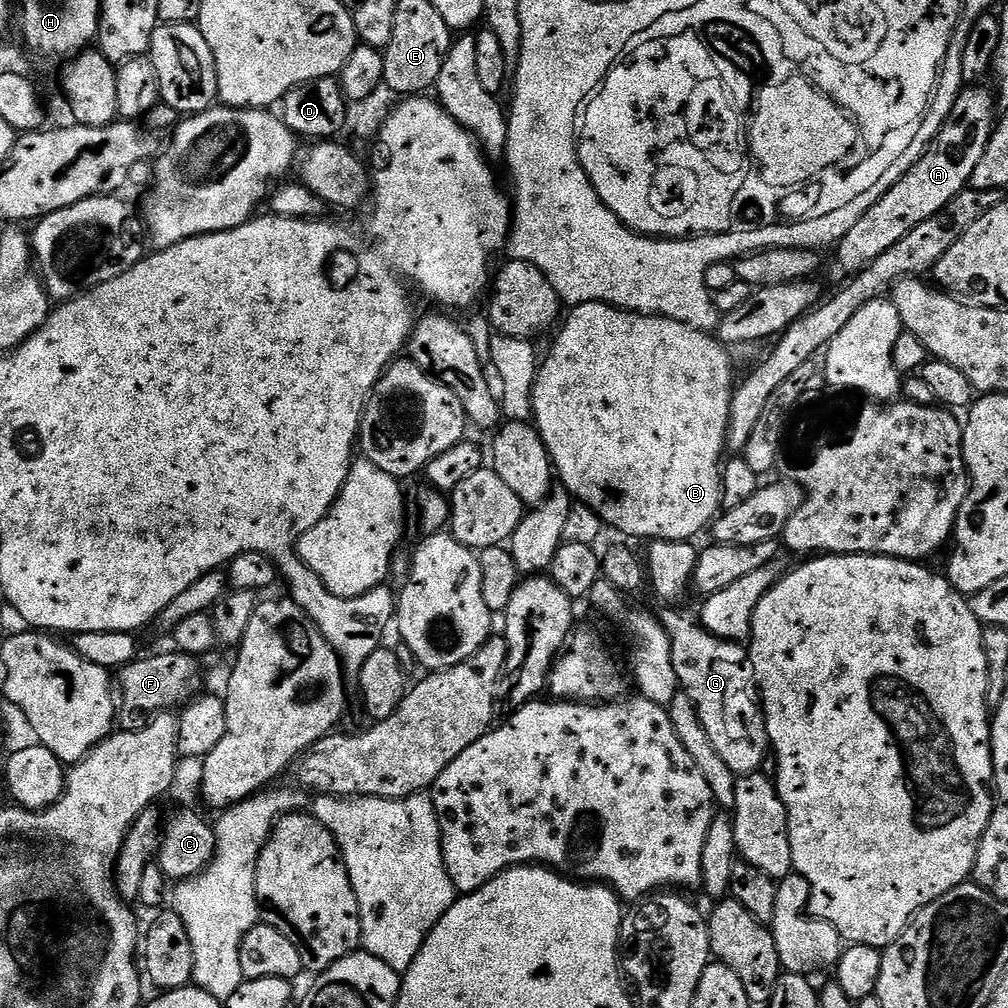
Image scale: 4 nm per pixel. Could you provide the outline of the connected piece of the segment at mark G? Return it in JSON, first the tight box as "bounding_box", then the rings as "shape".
{"bounding_box":[658,610,770,776],"shape":[[[680,610],[668,611],[672,612],[660,612],[658,617],[672,640],[673,664],[677,682],[690,698],[690,702],[694,702],[706,735],[710,738],[714,750],[718,750],[718,758],[722,758],[722,762],[726,762],[726,766],[730,766],[730,770],[737,776],[761,771],[763,759],[770,753],[770,745],[764,714],[754,695],[754,677],[749,649],[743,643],[723,640],[710,634],[705,628],[701,628],[693,617],[691,620],[690,617],[676,612]]]}

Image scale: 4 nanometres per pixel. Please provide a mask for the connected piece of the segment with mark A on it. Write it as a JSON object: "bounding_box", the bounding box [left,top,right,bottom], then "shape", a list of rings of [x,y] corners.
{"bounding_box":[835,86,998,274],"shape":[[[968,86],[961,91],[950,110],[944,125],[937,136],[930,141],[925,152],[921,154],[910,170],[895,182],[892,189],[887,190],[876,205],[871,206],[866,214],[855,217],[848,233],[835,245],[836,264],[847,274],[855,274],[863,270],[878,254],[890,250],[894,242],[906,238],[918,222],[926,222],[926,218],[934,218],[950,198],[954,198],[963,188],[969,187],[972,175],[986,154],[986,146],[990,142],[992,132],[996,129],[998,119],[998,100],[985,86]]]}

